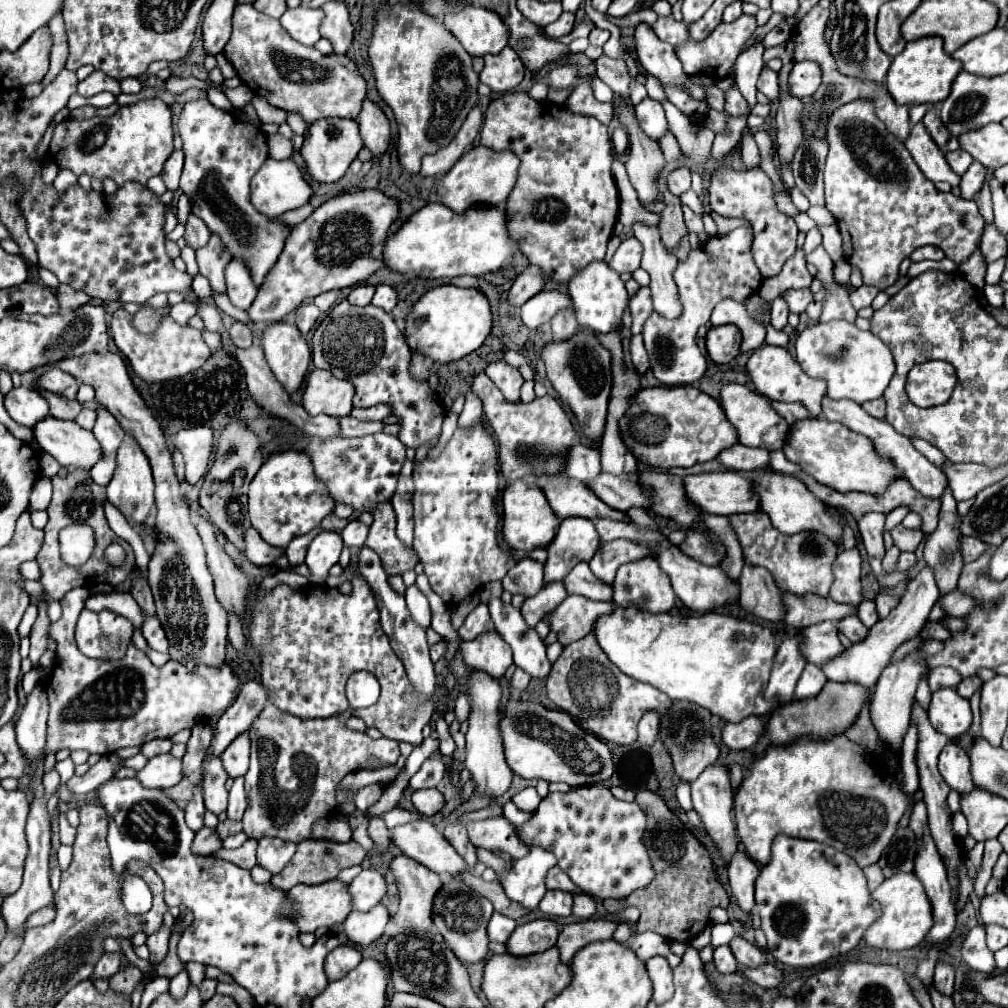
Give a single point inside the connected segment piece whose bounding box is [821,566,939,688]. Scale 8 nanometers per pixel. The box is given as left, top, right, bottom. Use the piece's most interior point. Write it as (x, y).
(863, 663)

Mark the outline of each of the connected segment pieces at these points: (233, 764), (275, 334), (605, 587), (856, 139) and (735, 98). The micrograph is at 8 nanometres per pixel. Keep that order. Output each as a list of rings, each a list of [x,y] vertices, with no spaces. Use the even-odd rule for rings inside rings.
[[[243,732],[239,734],[231,744],[229,748],[223,752],[221,760],[225,764],[225,770],[231,778],[237,778],[237,776],[243,776],[249,768],[249,746],[251,746],[251,740],[249,740],[249,732]]]
[[[273,322],[261,334],[261,348],[275,378],[293,394],[309,368],[311,350],[293,322]]]
[[[579,562],[563,580],[569,594],[581,594],[591,600],[611,600],[613,598],[613,586],[597,580],[593,572],[589,570],[587,562]]]
[[[849,102],[845,106],[841,106],[839,110],[835,110],[835,114],[829,118],[827,122],[827,142],[829,142],[829,154],[827,154],[827,162],[825,162],[825,206],[827,210],[831,210],[831,214],[835,216],[837,220],[837,226],[839,226],[839,232],[843,236],[843,250],[845,250],[845,258],[851,266],[857,266],[863,274],[863,284],[867,286],[877,286],[879,290],[885,290],[887,286],[891,286],[897,276],[899,276],[899,264],[913,252],[917,250],[919,246],[937,246],[945,252],[947,258],[951,258],[953,262],[961,264],[965,262],[965,258],[969,258],[969,254],[973,254],[973,250],[979,248],[981,244],[981,236],[983,236],[983,226],[985,226],[985,220],[983,216],[979,214],[979,208],[975,202],[965,202],[963,198],[959,196],[953,196],[953,194],[943,194],[943,192],[937,192],[935,186],[921,174],[921,170],[917,170],[917,164],[913,162],[913,156],[909,154],[909,150],[905,150],[905,144],[897,142],[887,130],[885,126],[881,126],[881,122],[877,122],[877,116],[873,114],[873,106],[869,106],[869,102]]]
[[[729,88],[727,92],[725,92],[725,110],[731,114],[731,116],[739,116],[739,114],[745,114],[747,112],[747,102],[745,102],[745,98],[741,96],[741,92],[739,92],[739,88]]]

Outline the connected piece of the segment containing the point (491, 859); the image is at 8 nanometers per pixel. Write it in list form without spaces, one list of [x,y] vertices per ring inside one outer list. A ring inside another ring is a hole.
[[[531,846],[525,858],[511,862],[505,862],[503,856],[495,856],[493,852],[481,848],[477,854],[485,866],[497,872],[509,898],[521,902],[529,910],[535,910],[541,902],[543,894],[547,892],[545,876],[553,866],[557,866],[557,858],[543,846]]]

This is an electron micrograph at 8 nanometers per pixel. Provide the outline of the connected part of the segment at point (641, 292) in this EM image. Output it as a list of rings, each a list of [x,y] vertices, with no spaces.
[[[639,288],[639,290],[631,296],[629,310],[631,310],[631,318],[633,318],[631,332],[633,332],[633,334],[641,334],[643,324],[645,324],[645,320],[649,318],[649,314],[651,314],[651,310],[653,310],[653,308],[651,308],[651,292],[649,292],[649,288]]]

